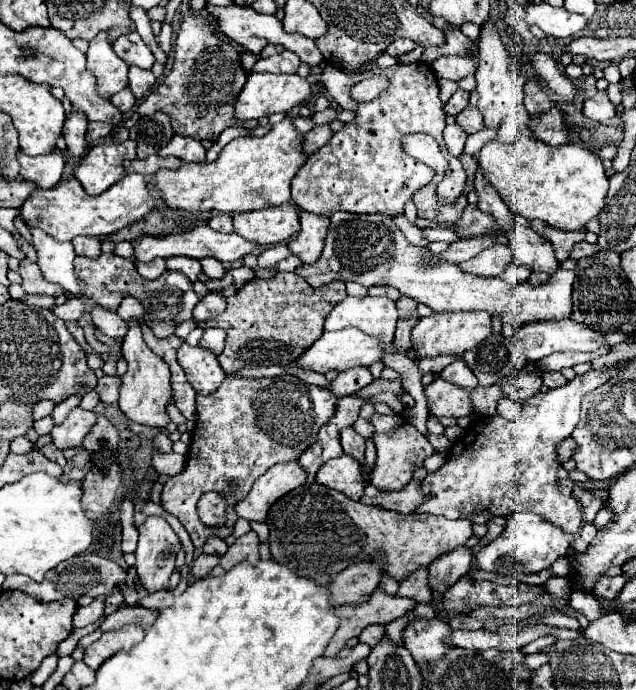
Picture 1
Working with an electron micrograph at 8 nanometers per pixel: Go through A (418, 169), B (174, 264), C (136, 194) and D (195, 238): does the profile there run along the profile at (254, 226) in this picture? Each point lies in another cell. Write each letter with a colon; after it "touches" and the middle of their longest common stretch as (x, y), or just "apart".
A: touches (295, 205)
B: apart
C: apart
D: touches (246, 238)

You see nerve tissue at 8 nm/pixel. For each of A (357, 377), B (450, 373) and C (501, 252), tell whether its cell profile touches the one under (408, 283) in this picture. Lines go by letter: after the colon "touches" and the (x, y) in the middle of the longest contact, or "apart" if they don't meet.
A: apart
B: apart
C: touches (474, 275)

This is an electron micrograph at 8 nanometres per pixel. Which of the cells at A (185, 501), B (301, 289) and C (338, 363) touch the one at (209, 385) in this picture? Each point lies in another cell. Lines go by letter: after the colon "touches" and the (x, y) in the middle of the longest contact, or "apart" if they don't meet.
A: touches (214, 391)
B: touches (220, 365)
C: apart

